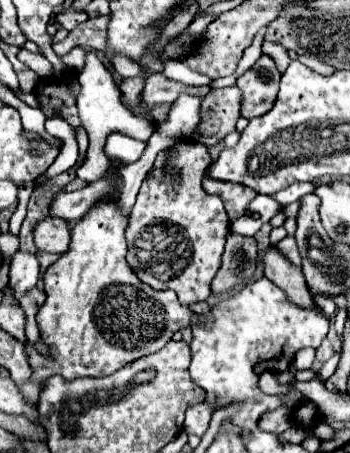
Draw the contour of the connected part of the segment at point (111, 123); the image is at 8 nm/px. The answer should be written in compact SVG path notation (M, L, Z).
M88 52L86 56L86 62L84 62L84 72L78 74L78 82L80 82L80 94L78 94L78 116L88 132L88 138L90 138L90 146L88 146L88 160L84 166L78 168L78 178L84 180L84 182L96 182L100 180L108 168L110 168L110 162L108 162L108 156L104 154L104 144L106 144L106 138L112 134L112 132L120 132L120 134L126 134L126 136L132 136L134 138L150 138L152 136L152 124L144 118L138 118L134 116L132 112L128 112L122 102L120 102L120 92L114 84L114 78L110 74L110 70L104 66L104 62L100 60L98 52Z

